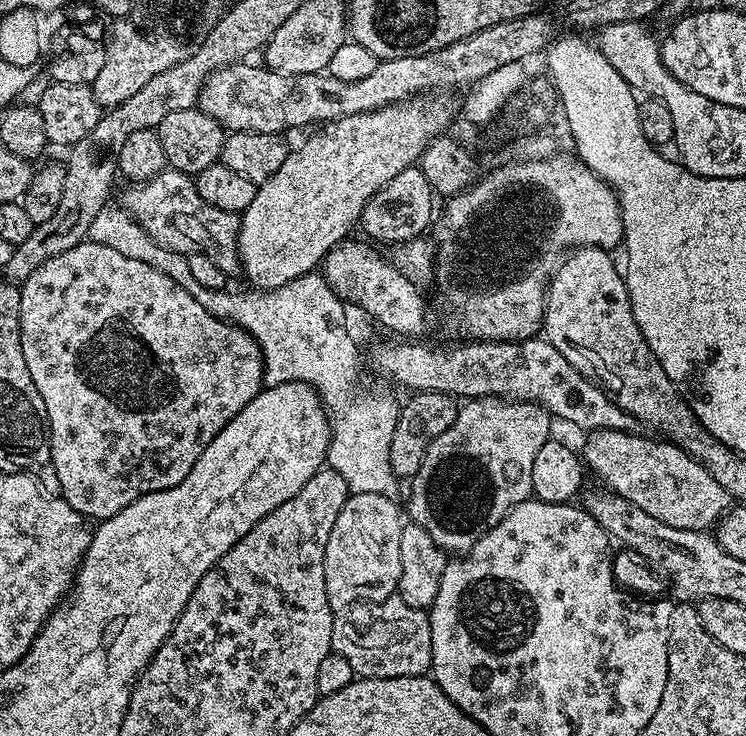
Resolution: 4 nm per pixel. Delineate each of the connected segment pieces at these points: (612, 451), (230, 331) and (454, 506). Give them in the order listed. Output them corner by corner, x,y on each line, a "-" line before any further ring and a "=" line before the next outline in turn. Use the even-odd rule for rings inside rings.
622,430
587,433
582,459
591,475
593,472
605,489
634,502
638,510
646,510
646,514
658,518
658,522
666,522
666,526
699,532
715,526
730,507
728,492
714,482
711,474
693,456
687,456
675,444
661,442
651,435
640,435
=
91,242
74,246
74,250
66,250
66,254
58,254
58,258
50,258
50,262
42,262
42,266
38,266
38,270
34,270
34,274
30,274
30,278
26,278
23,284
19,285
19,289
22,358
26,358
26,370
30,370
30,378
34,378
34,386
38,386
38,394
42,394
42,402
46,406
49,431
48,441
52,444
51,471
56,475
60,483
59,495
63,496
64,500
79,516
85,517
89,521
99,522
105,520
114,514
118,514
118,510
130,506
130,502
134,502
146,494
154,494
158,490
166,490
170,486
178,486
178,482
182,482
182,478
186,478
186,474
190,474
190,470
194,470
194,462
198,462
202,450
206,450
206,446
210,446
210,442
214,442
214,438
218,433
265,387
262,350
258,346
258,342
247,330
240,328
236,324
230,324
227,320
220,320
214,314
210,314
210,310
206,310
206,306
202,306
202,302
190,298
190,294
186,294
186,290
182,290
182,286
178,286
178,282
174,282
174,278
162,274
162,270
154,270
154,266
146,266
146,262
138,262
135,258
125,258
122,254
118,254
118,250
110,250
110,246
102,246
=
477,396
468,398
459,405
457,417
454,418
453,425
450,426
445,433
438,435
430,442
425,451
425,458
421,462
421,468
418,469
415,476
411,477
412,493
408,496
408,508
406,504
406,512
410,515
411,523
422,526
426,530
426,534
430,534
430,538
434,538
434,542
438,547
444,549
448,554
463,554
474,546
474,542
478,542
478,538
482,538
482,534
486,534
494,526
498,526
498,522
502,522
502,518
511,508
518,506
523,500
532,496
532,475
534,474
534,454
538,454
538,449
543,446
549,439
548,432
554,425
553,417
538,404
531,403
526,400
506,400
499,396

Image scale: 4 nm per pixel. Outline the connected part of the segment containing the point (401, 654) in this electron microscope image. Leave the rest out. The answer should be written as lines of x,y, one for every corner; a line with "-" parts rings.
399,594
377,604
351,604
332,617
332,651
350,662
357,677
398,678
422,676
432,666
429,613
410,606

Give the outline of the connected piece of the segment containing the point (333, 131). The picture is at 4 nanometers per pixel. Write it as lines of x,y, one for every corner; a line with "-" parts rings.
421,94
378,110
327,121
313,131
317,132
305,144
289,151
286,162
282,162
282,166
278,166
278,170
257,187
254,202
246,206
240,218
238,264
244,267
253,289
286,286
286,282
313,271
323,261
324,255
351,233
348,231
359,221
366,202
378,194
390,178
413,167
423,157
430,141
449,131
451,110
444,108
442,101
432,99
436,98

